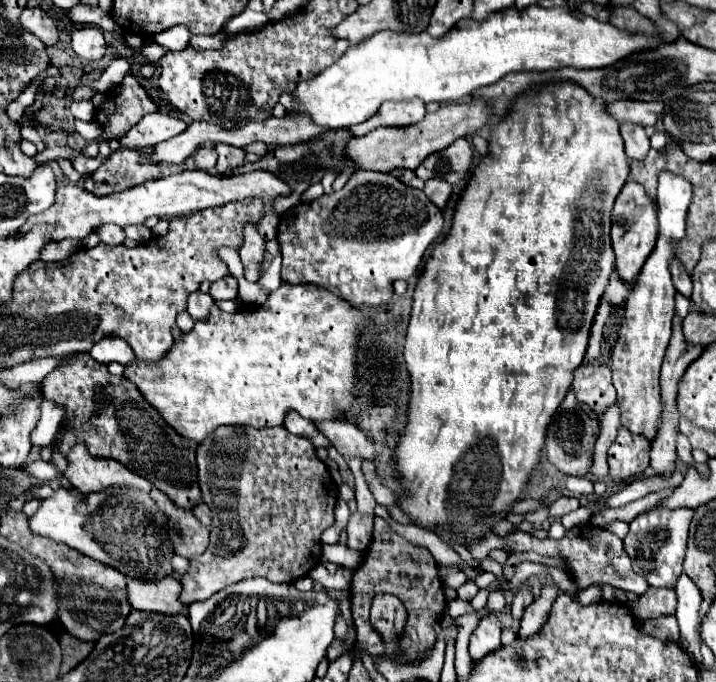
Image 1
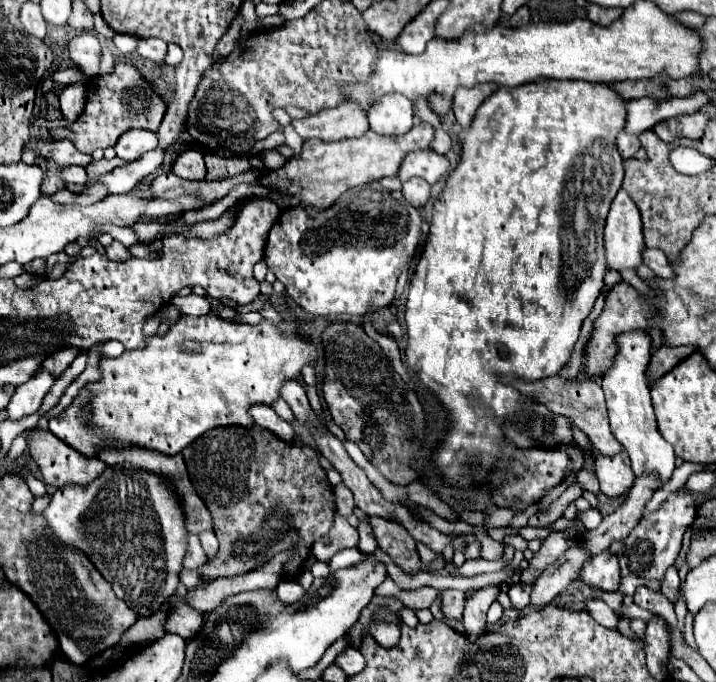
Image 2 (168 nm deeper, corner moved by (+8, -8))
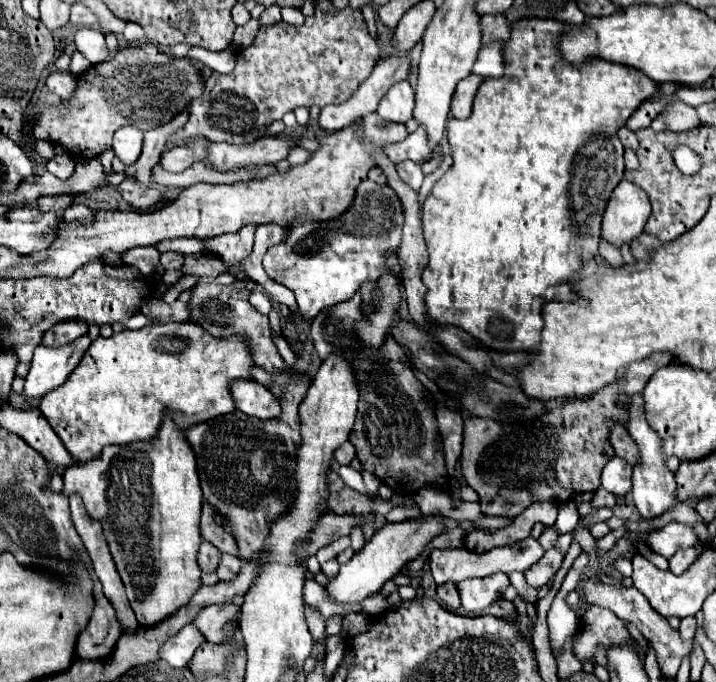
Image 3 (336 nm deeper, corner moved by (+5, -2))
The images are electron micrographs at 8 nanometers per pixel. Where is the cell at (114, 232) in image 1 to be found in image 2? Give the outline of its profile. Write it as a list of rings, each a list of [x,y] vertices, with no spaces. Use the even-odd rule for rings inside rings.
[[[112,242],[112,244],[106,248],[106,254],[108,254],[108,258],[114,260],[114,262],[124,262],[124,260],[132,258],[130,250],[128,250],[124,244],[120,244],[120,242]]]

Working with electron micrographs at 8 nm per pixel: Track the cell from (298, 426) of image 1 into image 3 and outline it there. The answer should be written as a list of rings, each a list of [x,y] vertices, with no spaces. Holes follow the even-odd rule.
[[[237,380],[231,386],[231,394],[237,410],[245,412],[247,416],[255,416],[263,420],[281,416],[279,400],[255,380]]]

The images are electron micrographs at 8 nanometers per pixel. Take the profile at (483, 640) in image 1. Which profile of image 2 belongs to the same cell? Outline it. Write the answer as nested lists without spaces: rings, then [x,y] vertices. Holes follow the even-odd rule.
[[[488,586],[488,588],[474,590],[466,598],[462,624],[466,628],[466,638],[470,638],[470,642],[474,638],[478,638],[478,634],[484,634],[484,630],[486,630],[486,612],[488,612],[490,604],[498,598],[500,592],[502,590],[498,586]]]

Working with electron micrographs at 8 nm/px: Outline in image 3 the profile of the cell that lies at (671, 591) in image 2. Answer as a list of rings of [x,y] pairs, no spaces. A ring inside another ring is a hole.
[[[687,548],[687,550],[675,552],[673,558],[669,558],[669,570],[671,570],[673,574],[683,574],[683,572],[695,562],[697,556],[699,556],[697,548]]]

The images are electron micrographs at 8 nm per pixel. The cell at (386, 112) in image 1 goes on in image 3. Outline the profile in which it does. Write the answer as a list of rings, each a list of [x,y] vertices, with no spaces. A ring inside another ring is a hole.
[[[397,82],[389,88],[389,92],[381,98],[377,114],[383,120],[389,122],[401,122],[405,124],[407,120],[413,118],[413,90],[409,86],[409,82]]]

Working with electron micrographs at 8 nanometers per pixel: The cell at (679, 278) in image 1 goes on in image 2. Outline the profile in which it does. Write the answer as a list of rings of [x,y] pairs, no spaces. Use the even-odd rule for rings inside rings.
[[[642,250],[642,262],[660,278],[672,278],[672,268],[668,264],[668,258],[660,250]]]

